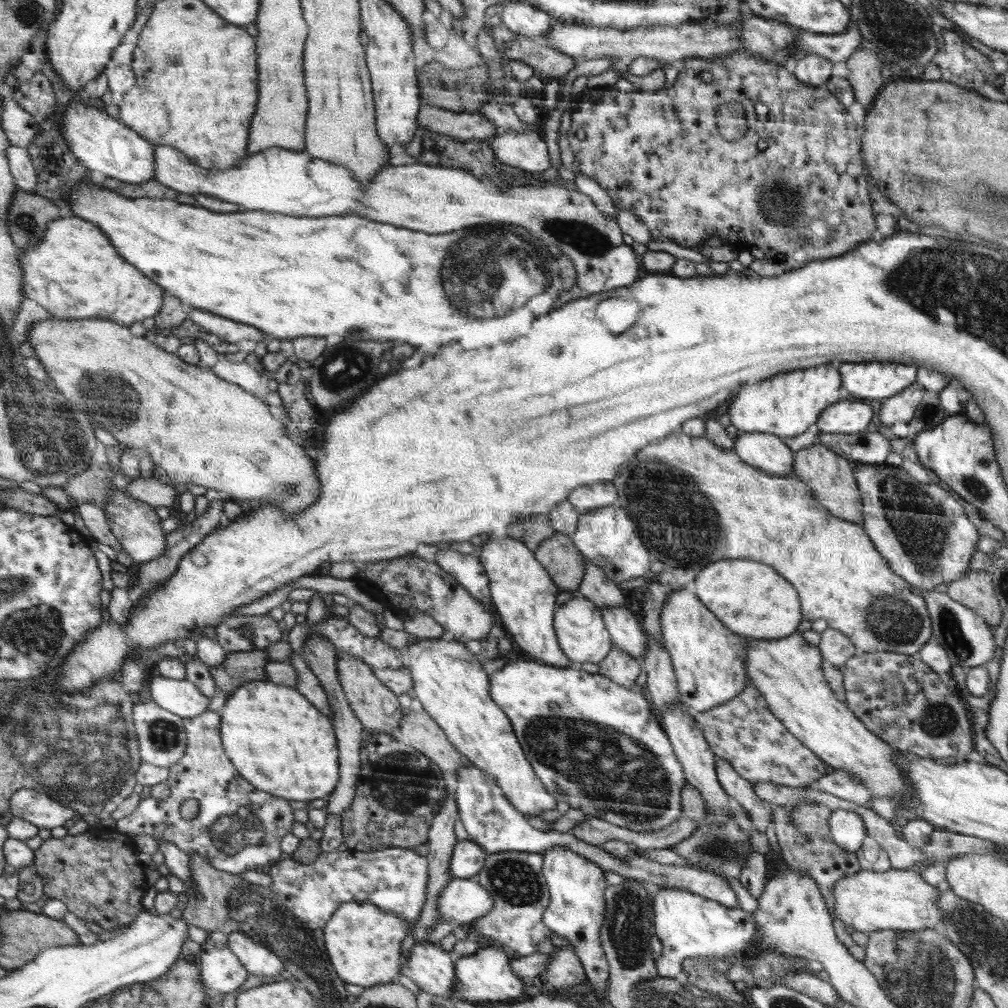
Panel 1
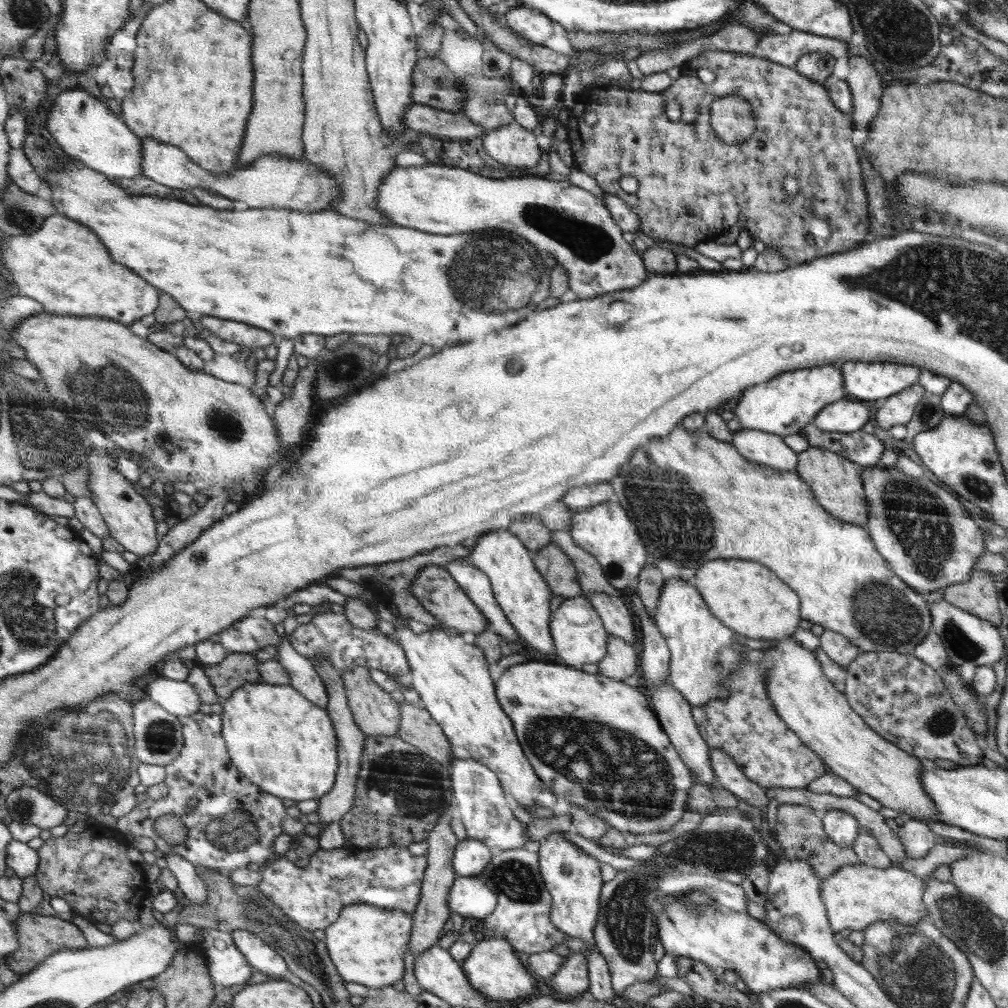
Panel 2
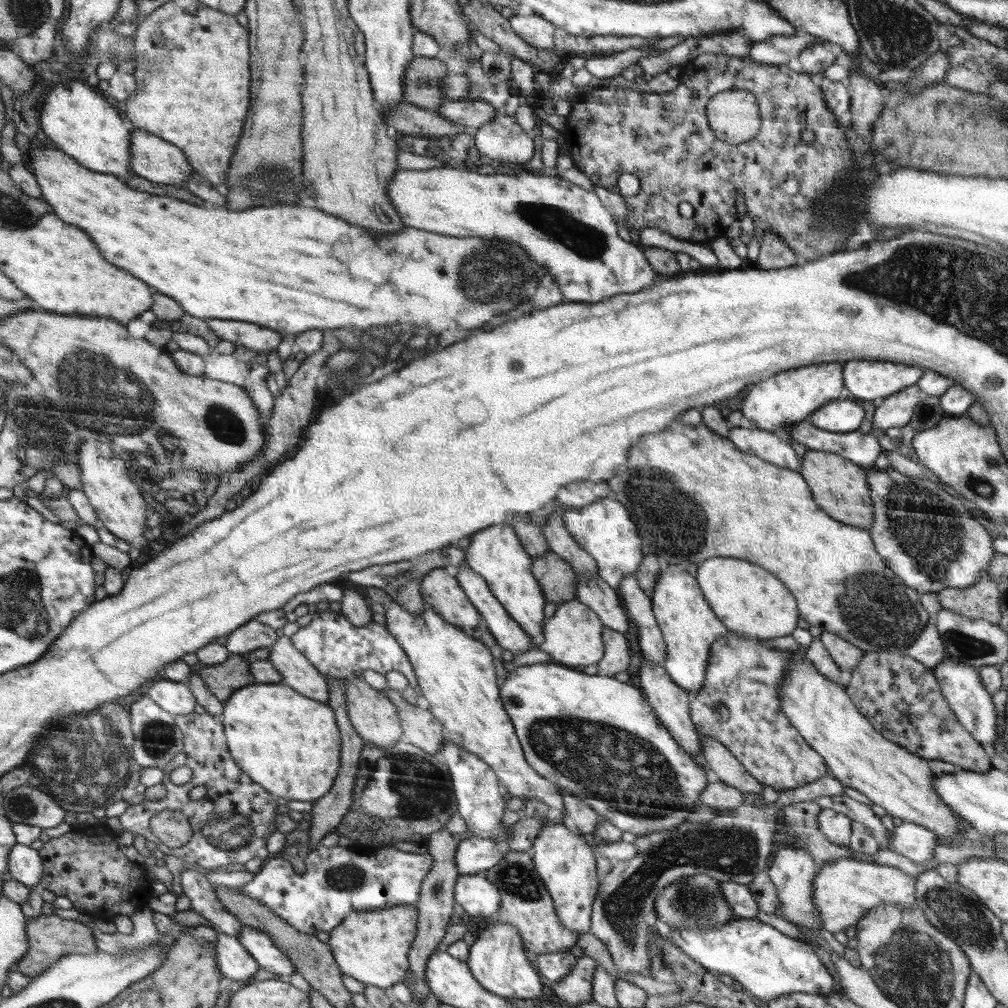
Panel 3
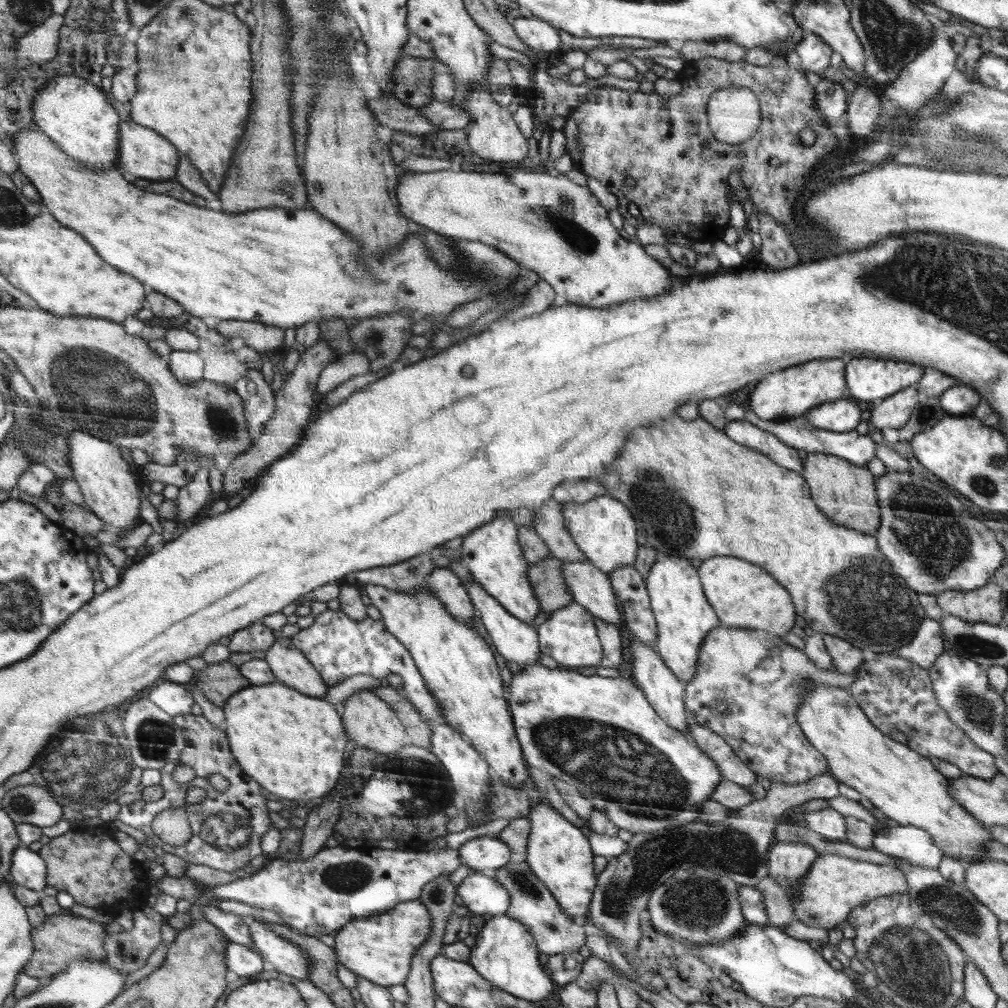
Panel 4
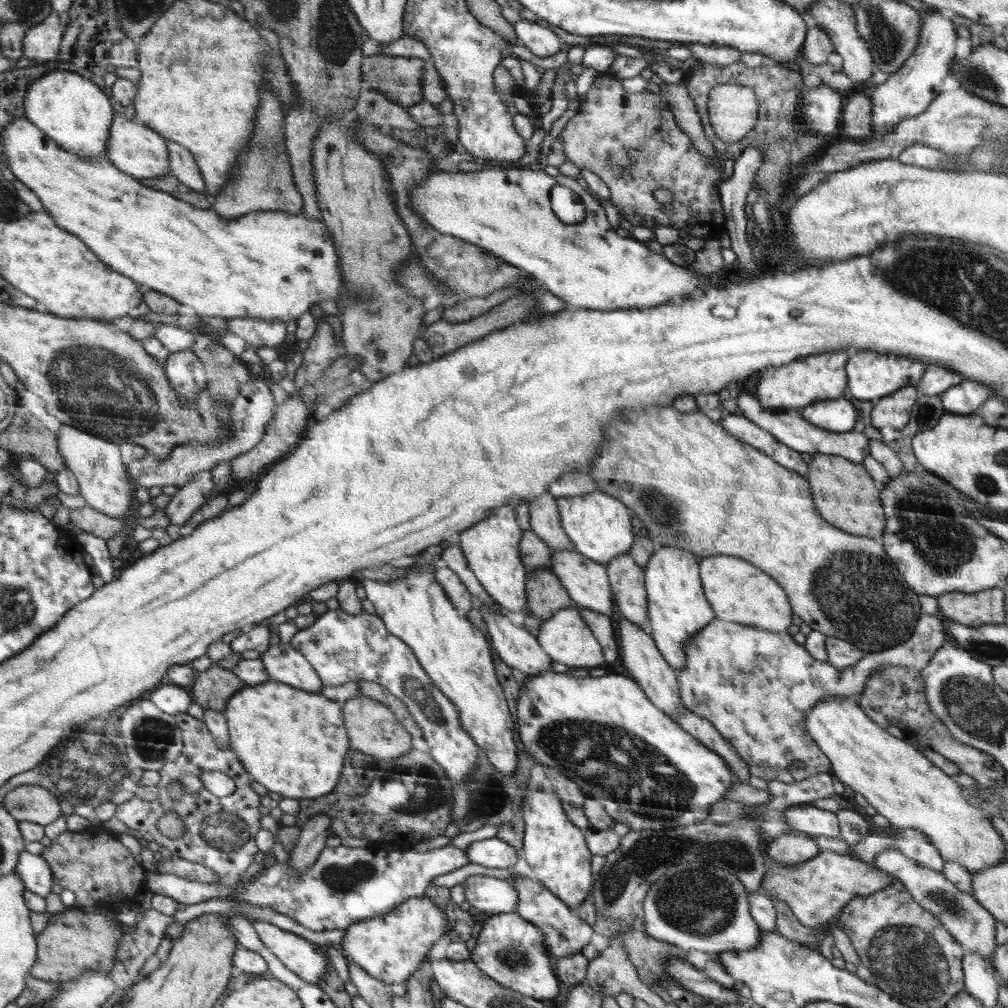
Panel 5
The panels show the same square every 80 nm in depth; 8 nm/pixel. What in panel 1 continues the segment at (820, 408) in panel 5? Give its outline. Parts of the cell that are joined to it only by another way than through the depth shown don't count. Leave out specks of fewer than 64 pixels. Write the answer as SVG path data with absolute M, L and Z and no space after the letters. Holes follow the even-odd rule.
M840 400L839 403L831 404L816 423L822 433L852 434L864 431L870 424L874 412L870 404L866 402L848 402Z

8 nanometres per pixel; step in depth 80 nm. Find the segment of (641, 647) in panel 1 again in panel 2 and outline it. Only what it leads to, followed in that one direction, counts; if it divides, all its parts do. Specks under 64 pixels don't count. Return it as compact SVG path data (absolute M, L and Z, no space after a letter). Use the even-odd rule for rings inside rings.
M590 594L586 597L598 611L609 634L634 643L634 618L621 597Z

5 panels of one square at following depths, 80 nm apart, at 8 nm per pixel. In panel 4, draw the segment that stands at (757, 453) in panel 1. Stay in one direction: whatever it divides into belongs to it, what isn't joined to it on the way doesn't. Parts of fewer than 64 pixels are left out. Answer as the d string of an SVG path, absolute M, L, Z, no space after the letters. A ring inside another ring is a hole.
M733 420L728 422L724 431L736 444L748 446L756 452L763 453L776 464L802 474L802 460L798 452L790 445L784 444L779 437L766 432L748 421Z

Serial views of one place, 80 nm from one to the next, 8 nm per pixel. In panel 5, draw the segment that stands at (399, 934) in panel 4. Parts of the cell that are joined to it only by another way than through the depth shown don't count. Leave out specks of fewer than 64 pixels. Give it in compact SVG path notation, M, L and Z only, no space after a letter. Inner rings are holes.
M426 895L412 897L400 903L386 916L364 919L344 930L340 941L343 956L355 962L371 977L393 985L405 982L428 960L430 950L446 935L448 921L443 910Z

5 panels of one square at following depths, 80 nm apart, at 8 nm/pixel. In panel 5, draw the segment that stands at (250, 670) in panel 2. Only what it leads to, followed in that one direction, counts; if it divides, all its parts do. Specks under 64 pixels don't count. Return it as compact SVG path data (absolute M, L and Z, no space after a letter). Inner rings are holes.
M215 663L204 672L197 672L193 683L193 702L199 704L203 710L209 708L222 713L228 699L247 686L231 669L222 668Z

